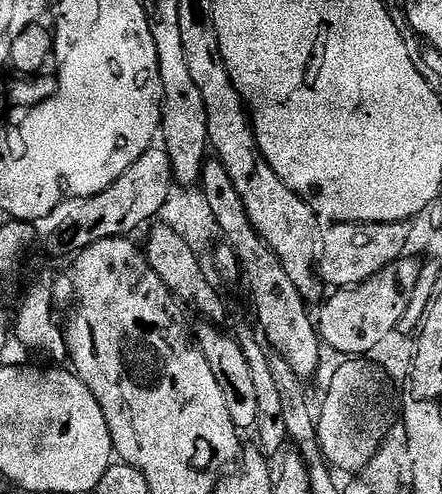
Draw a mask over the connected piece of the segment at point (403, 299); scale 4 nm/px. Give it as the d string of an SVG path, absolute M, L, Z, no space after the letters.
M403 257L397 263L388 265L380 273L372 278L357 284L353 289L342 289L327 301L322 307L322 312L317 312L316 326L322 342L327 348L339 351L342 357L366 357L369 351L374 351L378 346L385 344L398 331L401 318L409 309L409 302L412 301L413 289L420 278L423 264L411 257Z

